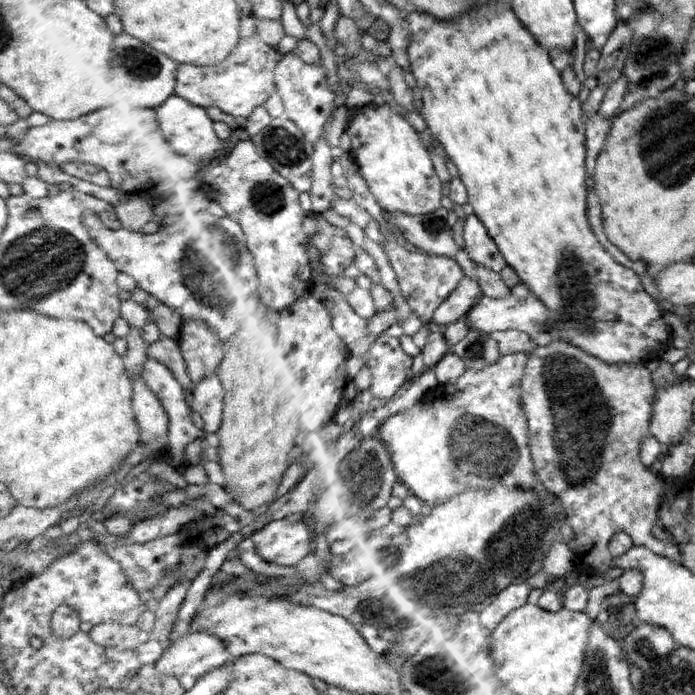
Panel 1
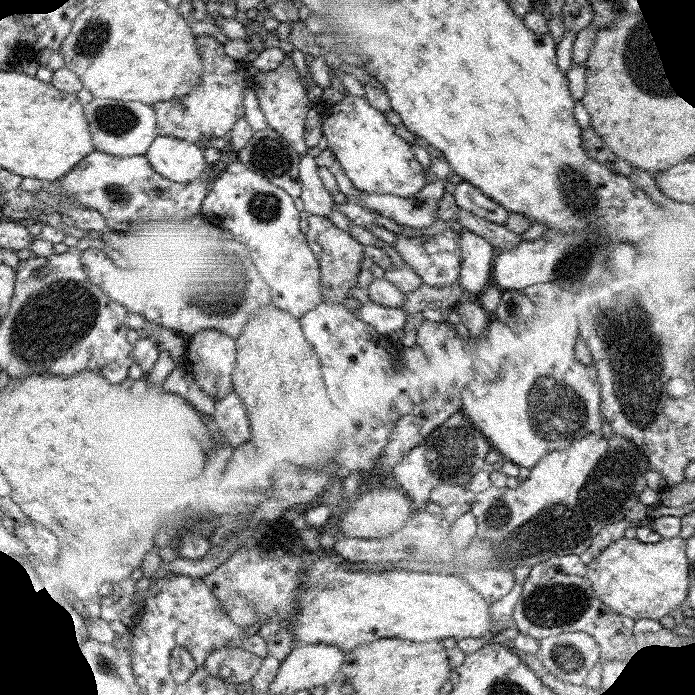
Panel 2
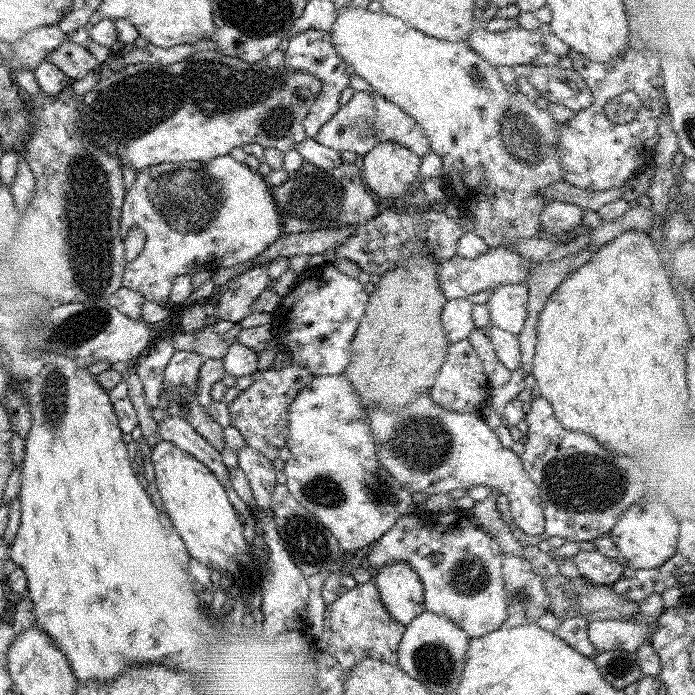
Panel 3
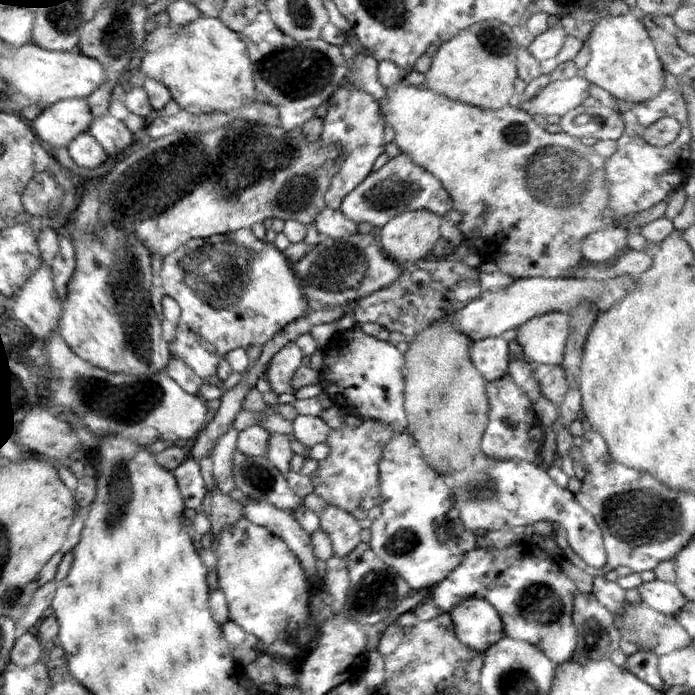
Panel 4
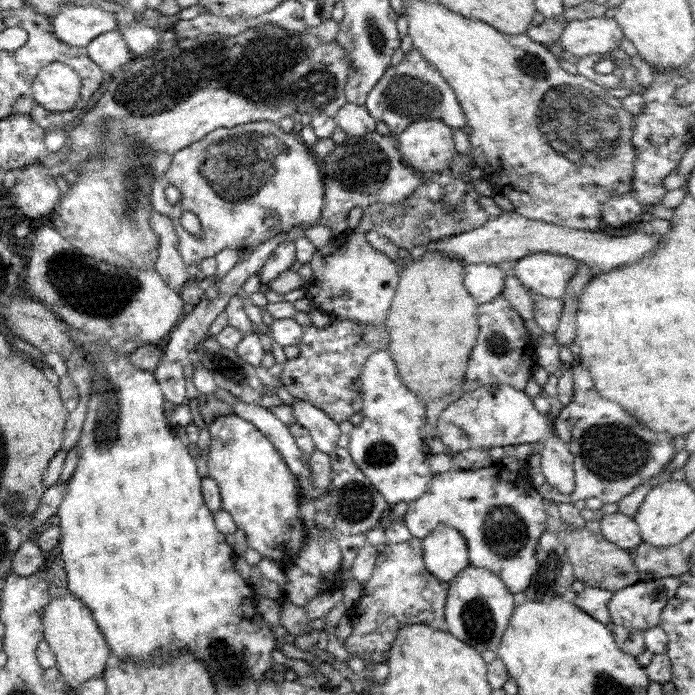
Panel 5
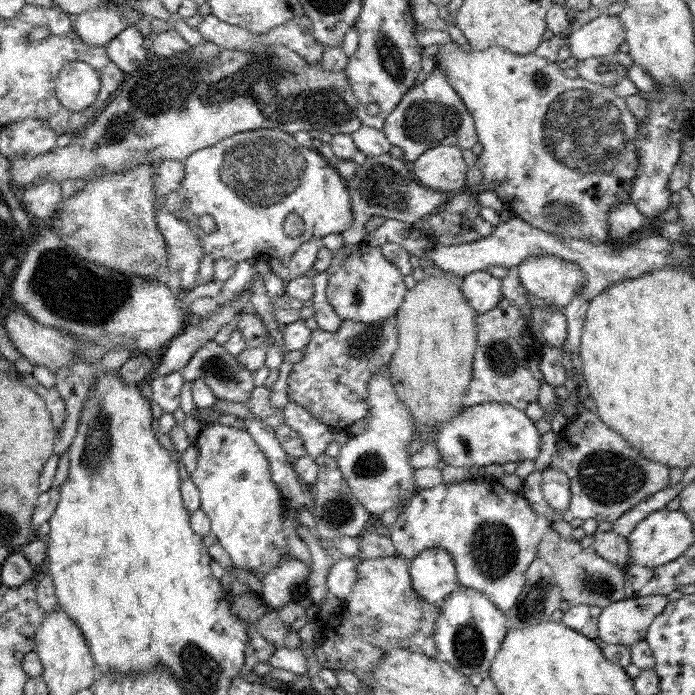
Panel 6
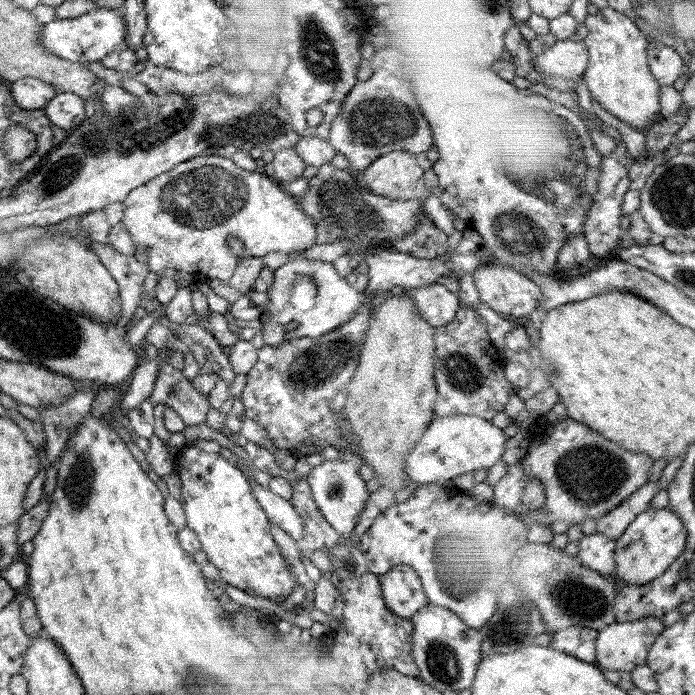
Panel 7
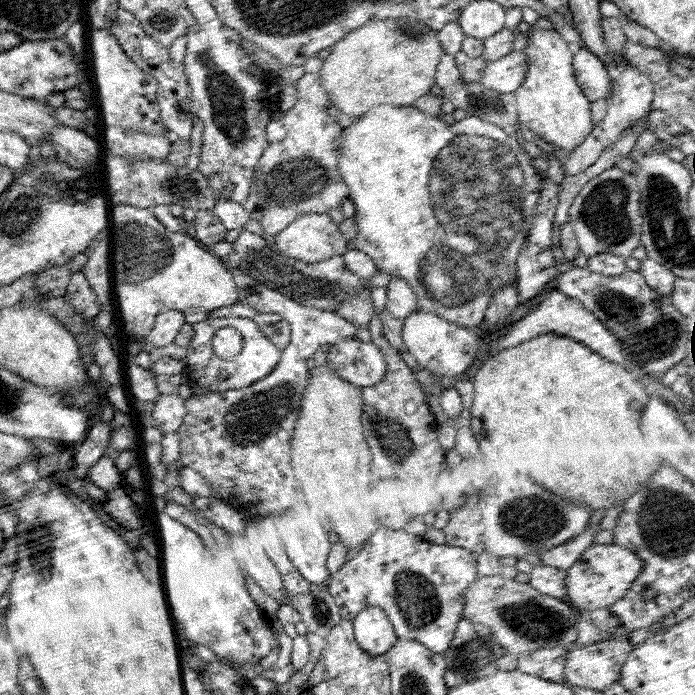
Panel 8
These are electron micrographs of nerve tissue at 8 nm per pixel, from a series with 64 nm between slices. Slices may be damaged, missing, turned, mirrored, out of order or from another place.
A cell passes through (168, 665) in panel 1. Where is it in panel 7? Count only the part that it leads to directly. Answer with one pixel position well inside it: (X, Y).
(567, 59)

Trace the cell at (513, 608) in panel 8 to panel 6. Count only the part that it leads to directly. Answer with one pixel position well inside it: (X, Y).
(585, 579)

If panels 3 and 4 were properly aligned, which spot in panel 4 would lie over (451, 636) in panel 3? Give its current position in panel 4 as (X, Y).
(532, 663)

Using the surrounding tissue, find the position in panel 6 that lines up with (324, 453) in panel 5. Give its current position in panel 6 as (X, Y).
(309, 462)

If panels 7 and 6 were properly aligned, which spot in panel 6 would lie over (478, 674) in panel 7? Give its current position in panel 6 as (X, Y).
(503, 655)

